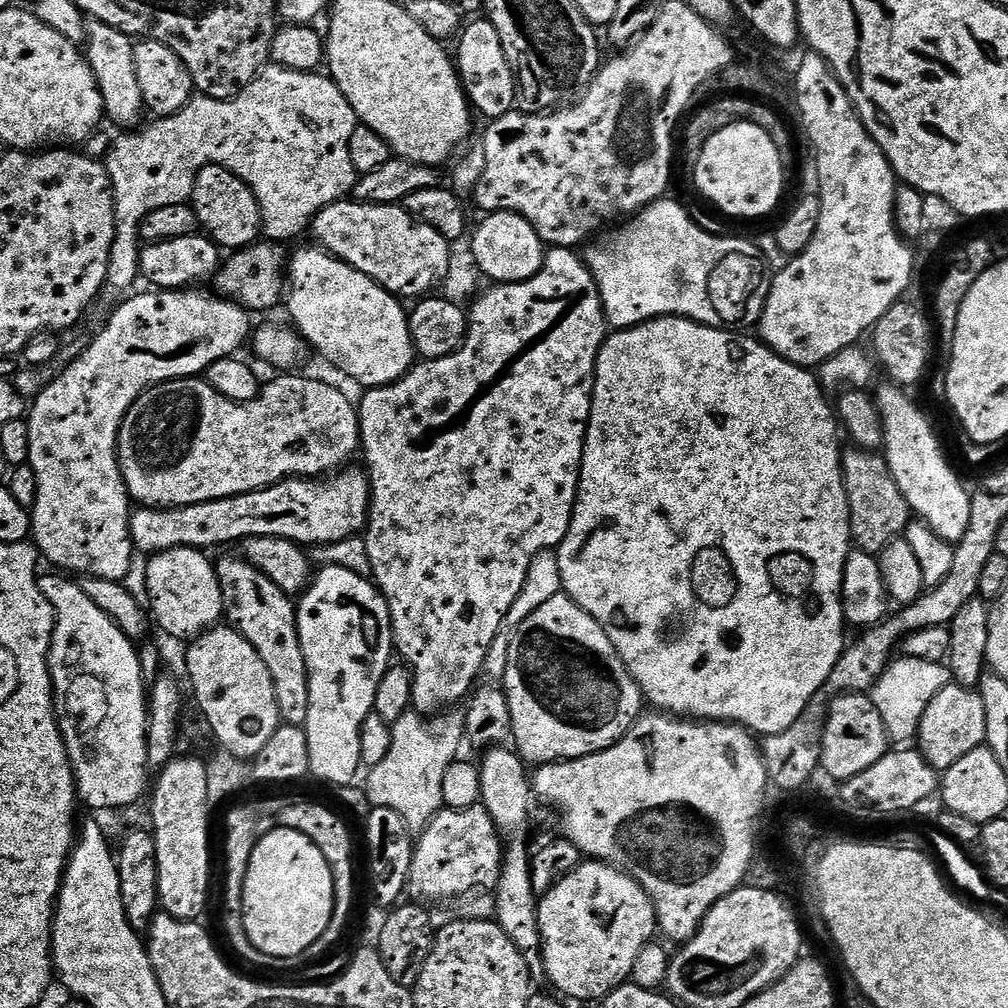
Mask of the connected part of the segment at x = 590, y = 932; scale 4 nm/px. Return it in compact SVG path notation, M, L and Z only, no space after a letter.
M591 858L579 863L572 872L567 873L547 893L541 895L536 913L547 983L552 983L561 997L569 996L572 1000L603 1000L605 994L614 990L617 984L631 977L638 950L649 944L655 937L652 935L657 935L658 932L656 908L644 887L613 864L603 864L602 861Z

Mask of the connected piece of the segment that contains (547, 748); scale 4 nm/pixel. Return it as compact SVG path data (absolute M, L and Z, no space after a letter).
M566 594L542 602L542 606L516 628L502 687L510 706L511 743L520 753L521 760L532 766L555 764L557 760L577 760L614 746L632 729L646 708L638 682L630 670L626 670L606 630L602 630L600 623Z

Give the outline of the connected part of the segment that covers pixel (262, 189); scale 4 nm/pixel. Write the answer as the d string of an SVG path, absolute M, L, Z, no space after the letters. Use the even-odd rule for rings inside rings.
M268 66L234 100L215 100L196 94L185 108L178 110L178 114L162 116L151 122L153 124L145 123L139 130L120 134L106 159L112 196L116 199L116 233L108 263L109 289L117 288L127 293L127 288L141 279L141 222L152 211L164 206L189 203L196 175L205 164L217 164L230 170L252 188L260 207L262 236L268 242L285 242L303 232L305 235L312 227L312 219L326 206L345 199L358 179L354 162L350 162L350 134L354 134L358 123L356 115L342 90L319 71L295 72L289 68Z

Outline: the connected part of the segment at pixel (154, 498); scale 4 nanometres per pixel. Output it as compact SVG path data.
M280 374L277 380L263 385L255 400L239 404L214 390L204 378L181 378L167 380L147 388L130 406L126 418L120 423L120 437L116 439L116 454L120 458L120 469L128 487L128 495L137 505L145 508L185 508L198 502L210 502L227 496L237 496L243 492L253 492L259 488L269 488L280 480L289 478L320 478L331 473L337 466L349 463L352 455L357 455L360 443L360 413L357 405L348 401L348 396L340 388L327 384L324 380L311 380L300 374Z

